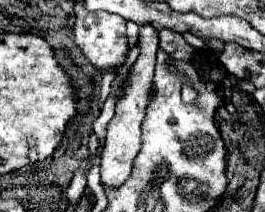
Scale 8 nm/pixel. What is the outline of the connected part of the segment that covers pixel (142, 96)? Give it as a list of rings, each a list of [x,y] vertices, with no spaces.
[[[142,26],[140,28],[140,40],[138,46],[142,48],[138,60],[134,62],[130,70],[130,84],[126,86],[126,96],[118,100],[116,104],[116,114],[108,124],[108,134],[102,146],[102,164],[100,164],[100,182],[104,188],[120,188],[126,178],[130,176],[132,162],[136,154],[140,152],[142,140],[140,140],[140,124],[146,116],[146,106],[148,106],[148,88],[154,76],[154,64],[156,64],[156,50],[158,50],[158,32],[154,28]]]

